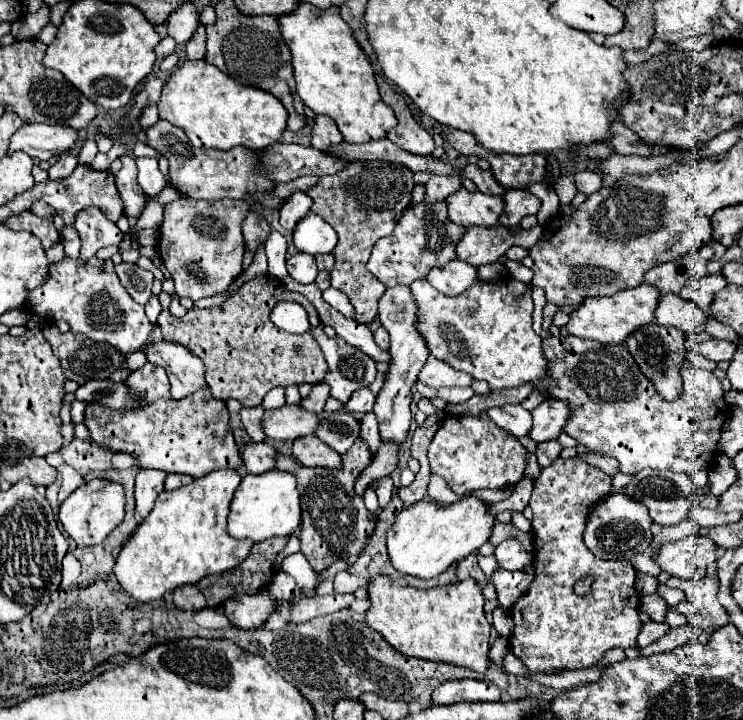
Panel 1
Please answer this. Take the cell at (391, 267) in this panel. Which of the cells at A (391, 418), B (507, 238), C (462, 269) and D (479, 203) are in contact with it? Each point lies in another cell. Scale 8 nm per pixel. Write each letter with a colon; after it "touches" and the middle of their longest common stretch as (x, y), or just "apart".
A: touches (397, 285)
B: touches (458, 242)
C: touches (440, 267)
D: touches (449, 218)

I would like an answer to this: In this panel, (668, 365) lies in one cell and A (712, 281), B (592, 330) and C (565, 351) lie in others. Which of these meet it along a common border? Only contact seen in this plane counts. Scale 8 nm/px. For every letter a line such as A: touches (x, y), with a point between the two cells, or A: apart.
A: apart
B: touches (637, 327)
C: touches (652, 381)

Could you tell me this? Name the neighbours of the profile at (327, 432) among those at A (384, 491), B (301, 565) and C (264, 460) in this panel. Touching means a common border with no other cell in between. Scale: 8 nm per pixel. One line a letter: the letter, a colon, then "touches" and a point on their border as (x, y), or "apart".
A: apart
B: apart
C: apart

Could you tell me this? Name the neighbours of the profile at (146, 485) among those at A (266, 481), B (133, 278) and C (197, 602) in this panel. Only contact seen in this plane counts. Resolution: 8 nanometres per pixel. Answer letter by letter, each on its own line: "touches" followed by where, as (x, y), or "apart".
A: apart
B: apart
C: apart

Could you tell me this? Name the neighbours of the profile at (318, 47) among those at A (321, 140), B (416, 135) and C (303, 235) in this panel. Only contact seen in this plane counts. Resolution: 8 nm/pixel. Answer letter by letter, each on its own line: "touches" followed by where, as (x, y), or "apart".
A: touches (334, 122)
B: touches (387, 105)
C: apart

